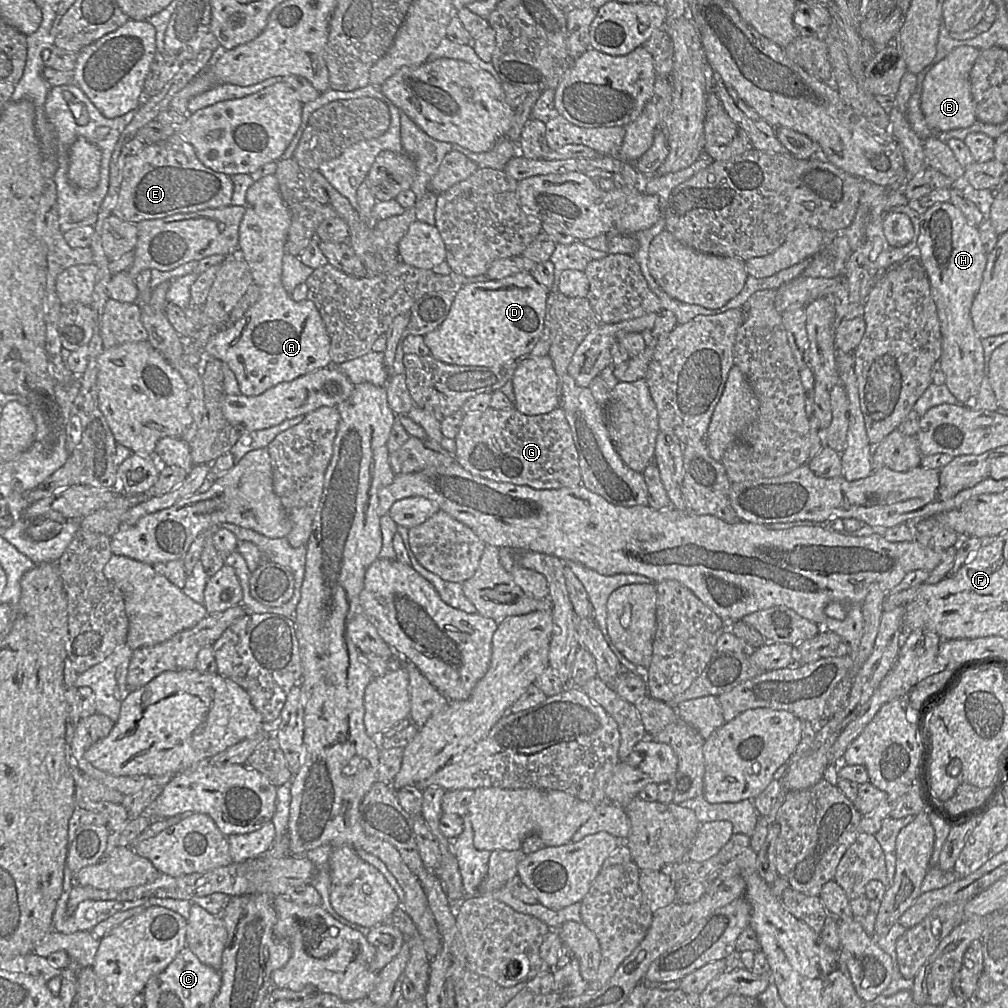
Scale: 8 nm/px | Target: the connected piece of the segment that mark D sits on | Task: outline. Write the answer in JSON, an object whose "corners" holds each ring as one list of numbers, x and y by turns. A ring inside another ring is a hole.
{"corners":[[520,272,500,280,487,280,465,285,456,294,446,319,433,331,424,335,425,344,435,359,459,366,501,366,528,356,539,341,545,327,546,301,550,290,539,284,530,272]]}

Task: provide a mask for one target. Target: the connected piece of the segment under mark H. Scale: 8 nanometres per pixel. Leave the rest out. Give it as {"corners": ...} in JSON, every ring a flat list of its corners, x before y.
{"corners":[[940,202,921,214,920,233,917,239,917,257,929,278,931,295,937,307,941,326,942,353,938,360,945,374,945,385,960,404,970,404,986,377,986,362,982,339,975,331,971,318,971,306,982,282,987,263,987,252,976,226,971,225,962,211,949,202]]}

